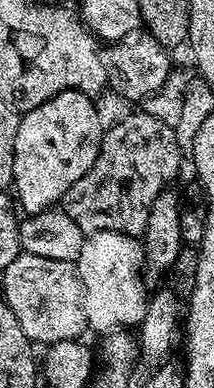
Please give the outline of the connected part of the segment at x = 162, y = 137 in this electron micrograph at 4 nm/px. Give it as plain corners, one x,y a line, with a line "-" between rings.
138,109
135,115
124,116
115,127
105,128
100,153
96,161
92,161
92,169
88,169
88,173
84,173
84,177
80,177
80,181
68,189
61,206
82,232
119,231
122,235
141,237
146,233
152,201
156,201
158,194
167,190
170,182
177,177
182,167
182,156
184,150
177,143
175,128
160,121
160,117

